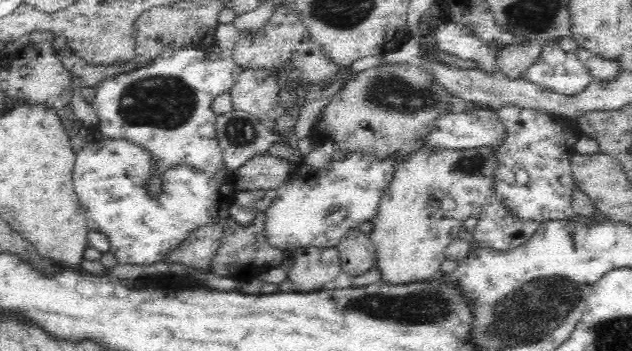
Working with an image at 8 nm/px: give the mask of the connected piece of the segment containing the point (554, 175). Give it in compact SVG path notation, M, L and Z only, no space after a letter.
M503 103L494 112L504 131L501 140L493 149L496 161L493 173L493 199L500 200L503 208L507 209L512 217L521 221L542 224L546 221L570 220L575 215L571 204L571 195L575 188L571 157L576 154L574 150L576 141L583 136L583 131L576 124L576 120L516 104Z

